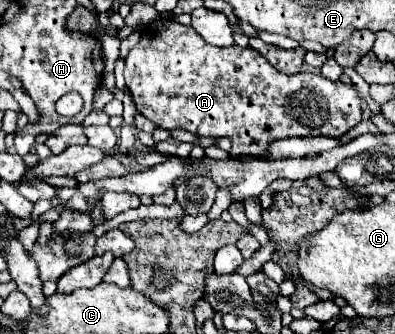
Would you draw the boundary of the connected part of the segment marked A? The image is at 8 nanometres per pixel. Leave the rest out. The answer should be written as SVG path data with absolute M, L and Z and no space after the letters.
M158 18L144 26L140 42L128 52L124 68L126 86L142 116L152 120L158 128L182 128L196 136L226 136L232 142L230 156L254 154L268 158L266 150L272 142L290 136L344 136L362 120L360 96L352 84L332 82L320 74L282 74L260 52L240 48L236 44L218 48L206 44L192 26L174 22L172 18Z

